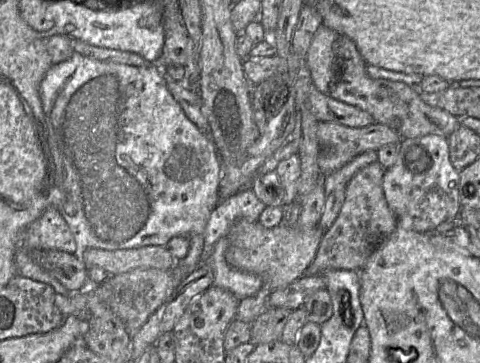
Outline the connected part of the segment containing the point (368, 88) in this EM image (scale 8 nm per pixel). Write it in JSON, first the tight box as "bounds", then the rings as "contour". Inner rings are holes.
{"bounds":[306,25,461,139],"contour":[[[321,25],[312,38],[306,55],[306,66],[313,84],[321,93],[368,112],[376,123],[390,127],[402,139],[429,134],[448,137],[461,125],[459,118],[426,104],[420,97],[420,90],[403,82],[369,77],[366,72],[367,64],[355,43],[325,25]]]}

